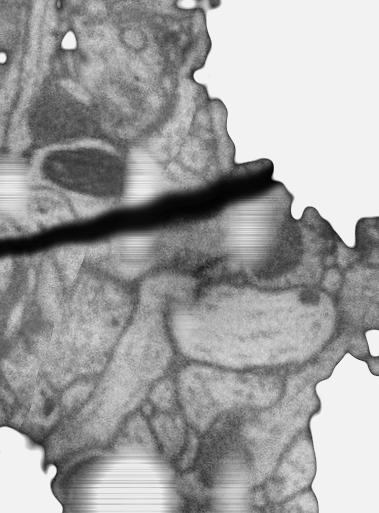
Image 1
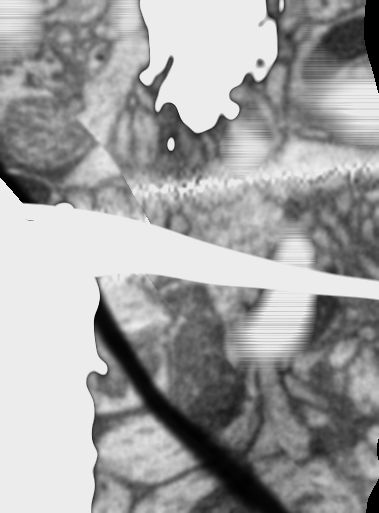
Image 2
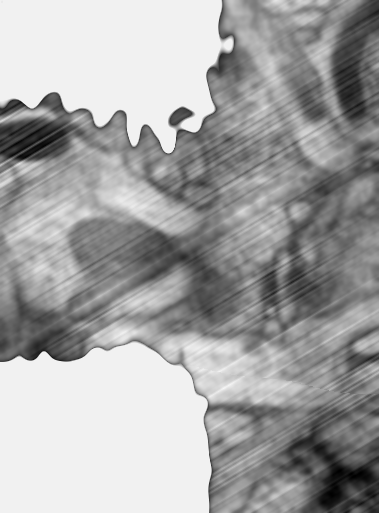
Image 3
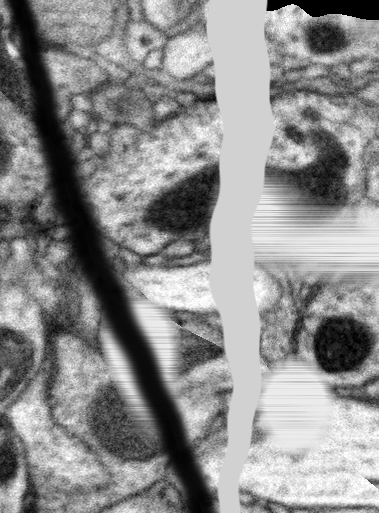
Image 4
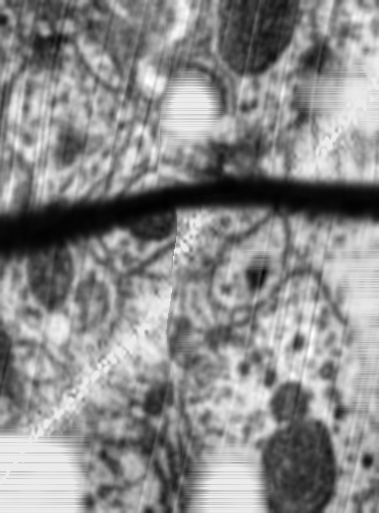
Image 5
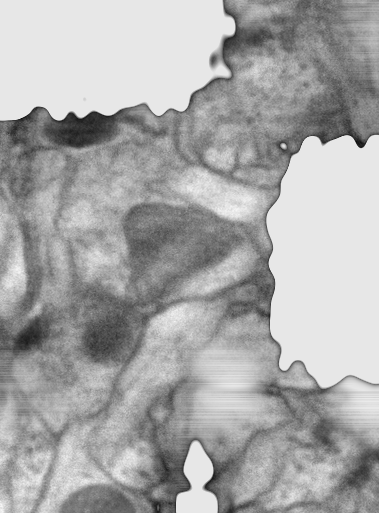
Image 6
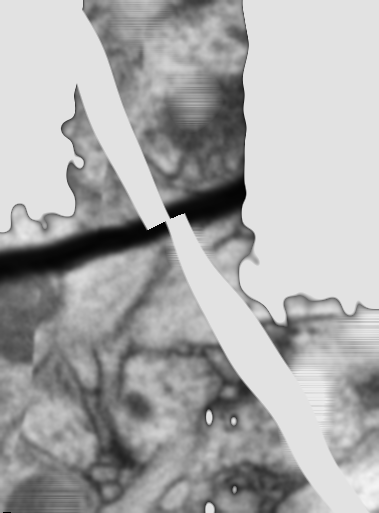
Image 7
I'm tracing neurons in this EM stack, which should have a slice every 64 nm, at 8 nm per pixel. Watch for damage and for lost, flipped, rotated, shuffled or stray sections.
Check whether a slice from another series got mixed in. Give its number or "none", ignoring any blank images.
5

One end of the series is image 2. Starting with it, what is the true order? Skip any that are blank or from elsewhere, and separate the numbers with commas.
2, 1, 3, 6, 7, 4

